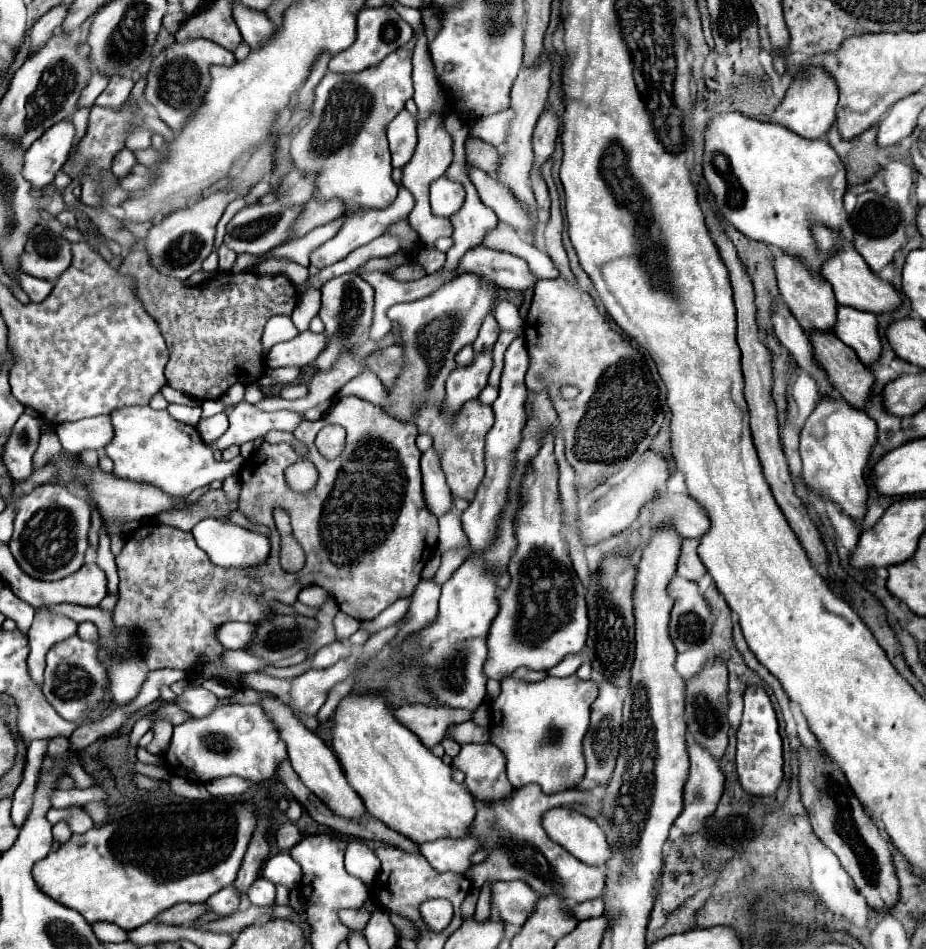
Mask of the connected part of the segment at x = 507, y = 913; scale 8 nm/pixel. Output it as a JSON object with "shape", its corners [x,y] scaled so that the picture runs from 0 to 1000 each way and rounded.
{"shape":[[[563,927],[530,932],[530,957],[545,974],[565,976],[580,946],[580,940],[576,940],[571,932],[563,932]]]}

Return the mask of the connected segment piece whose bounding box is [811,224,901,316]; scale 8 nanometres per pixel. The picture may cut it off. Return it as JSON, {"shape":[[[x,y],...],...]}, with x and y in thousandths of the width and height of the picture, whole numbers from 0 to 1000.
{"shape":[[[878,236],[876,240],[878,251],[882,255],[882,261],[891,268],[897,268],[889,278],[887,278],[887,291],[900,301],[902,314],[906,320],[913,322],[921,322],[925,327],[934,327],[934,329],[943,329],[943,331],[954,331],[960,327],[967,327],[973,320],[973,314],[969,310],[969,306],[960,299],[949,295],[949,291],[945,291],[941,287],[941,282],[934,278],[934,274],[930,274],[930,270],[925,268],[925,263],[921,261],[921,257],[906,244],[906,242],[897,242],[889,236]]]}

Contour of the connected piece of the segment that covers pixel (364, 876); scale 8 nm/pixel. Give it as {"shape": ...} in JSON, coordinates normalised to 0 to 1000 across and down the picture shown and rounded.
{"shape":[[[379,885],[373,898],[373,915],[377,921],[390,925],[394,932],[401,932],[411,915],[407,900],[392,885]]]}

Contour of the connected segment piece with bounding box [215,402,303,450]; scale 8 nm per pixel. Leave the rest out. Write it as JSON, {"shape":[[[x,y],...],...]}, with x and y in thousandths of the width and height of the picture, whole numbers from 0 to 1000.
{"shape":[[[258,424],[254,432],[247,436],[247,453],[232,466],[237,474],[243,474],[249,468],[262,468],[267,464],[275,464],[286,459],[293,453],[316,455],[327,443],[327,436],[314,432],[301,434],[284,434],[269,424]]]}

